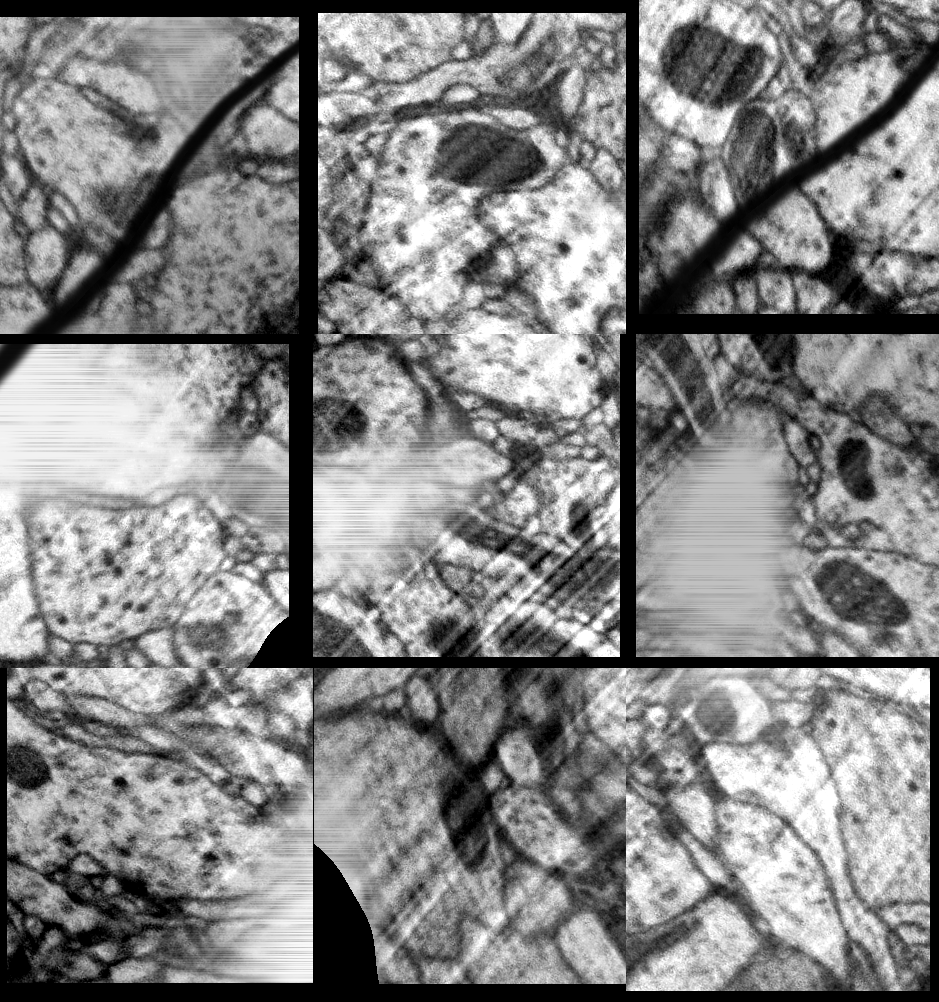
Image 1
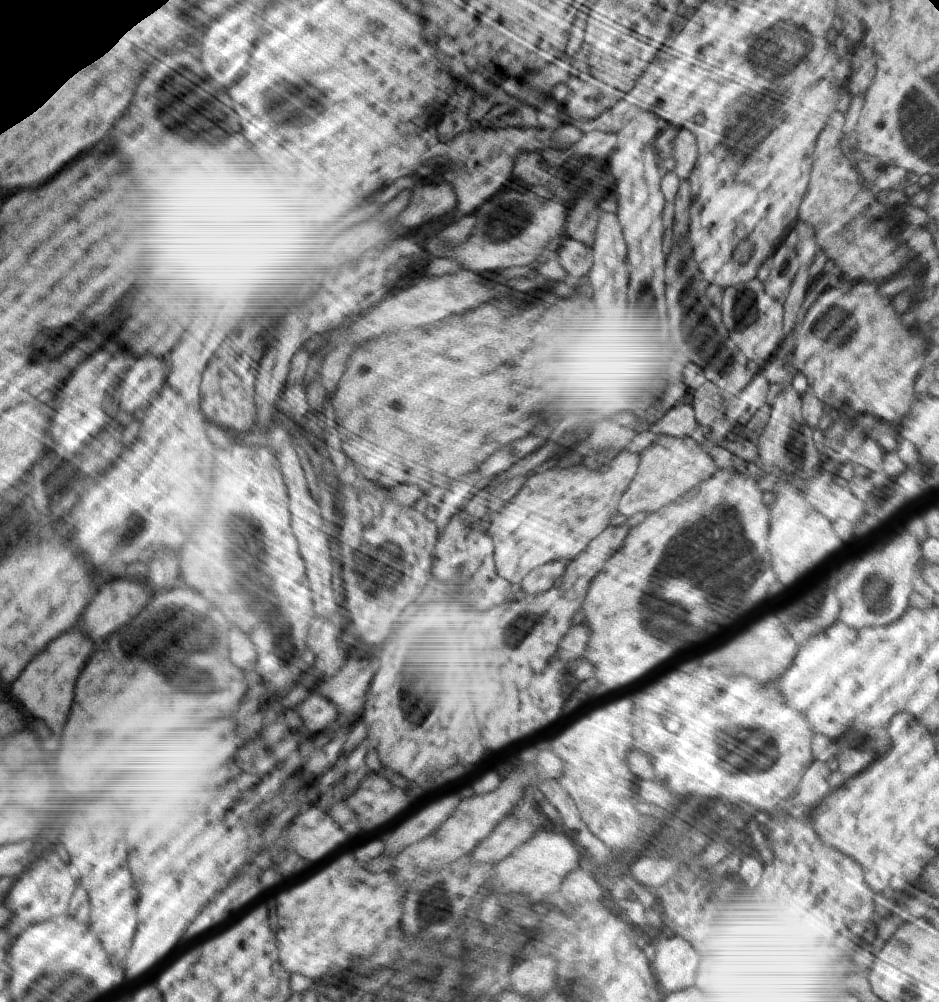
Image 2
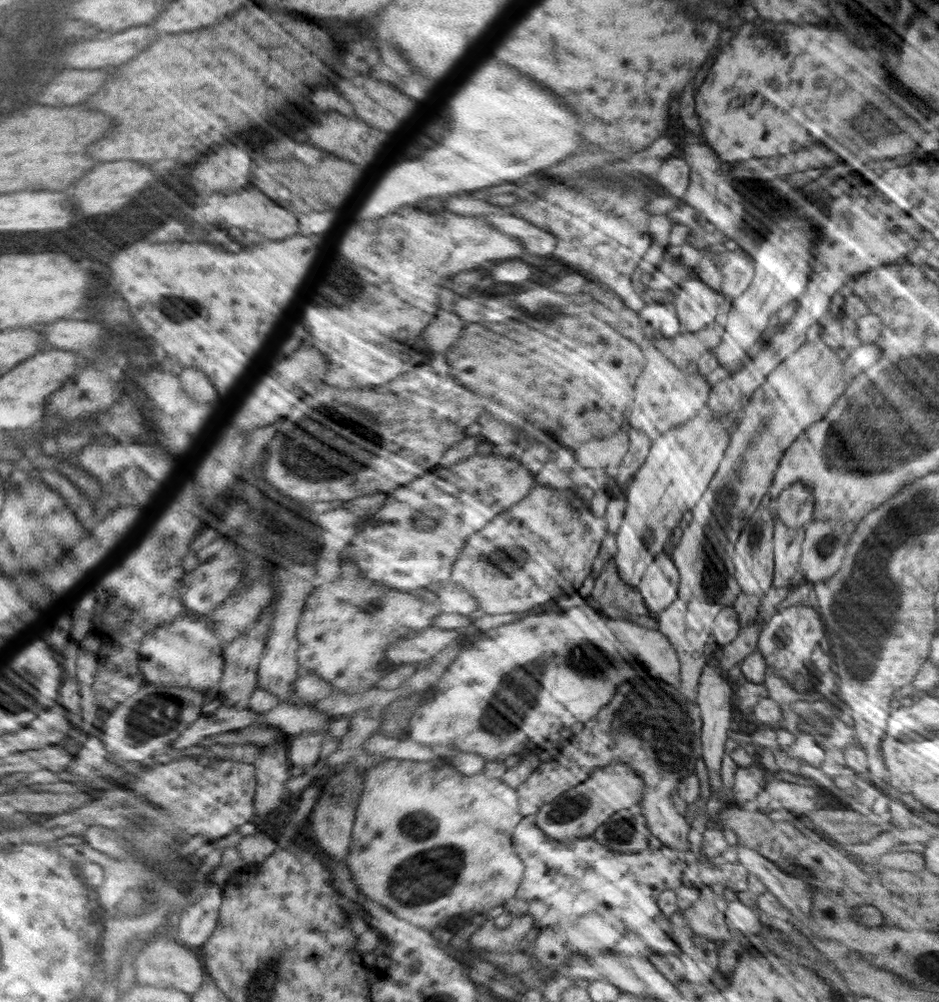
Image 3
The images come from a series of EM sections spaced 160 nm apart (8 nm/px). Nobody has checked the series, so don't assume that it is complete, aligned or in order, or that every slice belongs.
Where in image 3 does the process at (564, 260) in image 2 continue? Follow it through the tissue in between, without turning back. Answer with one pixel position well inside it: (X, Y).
(693, 306)

